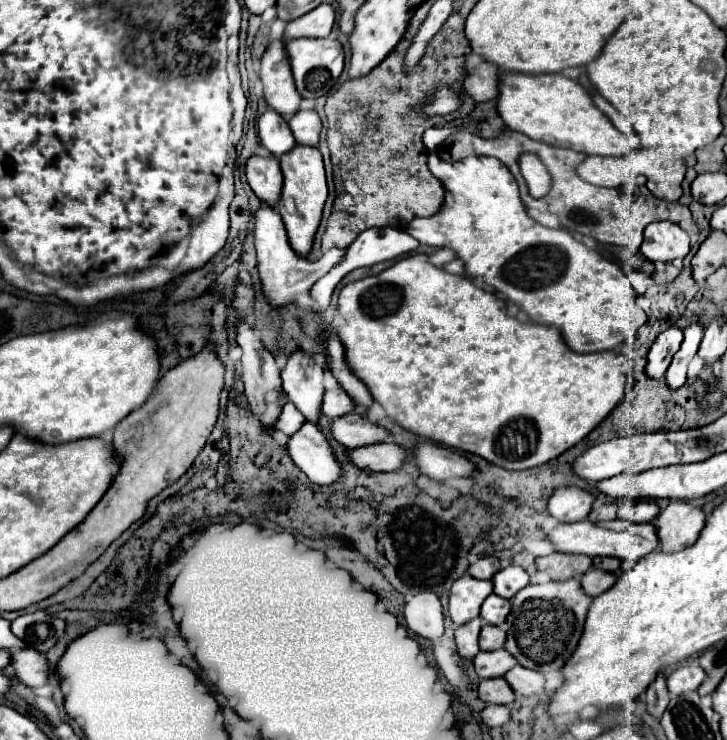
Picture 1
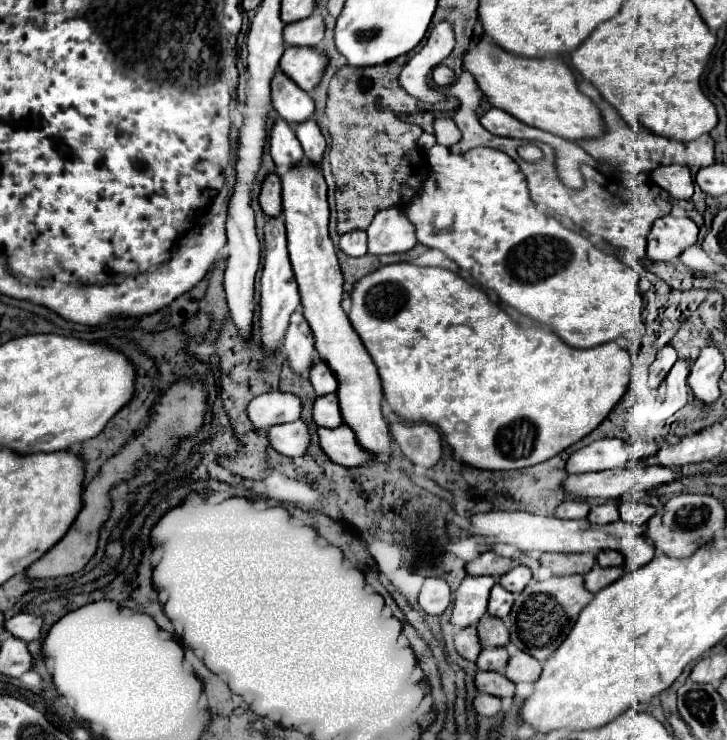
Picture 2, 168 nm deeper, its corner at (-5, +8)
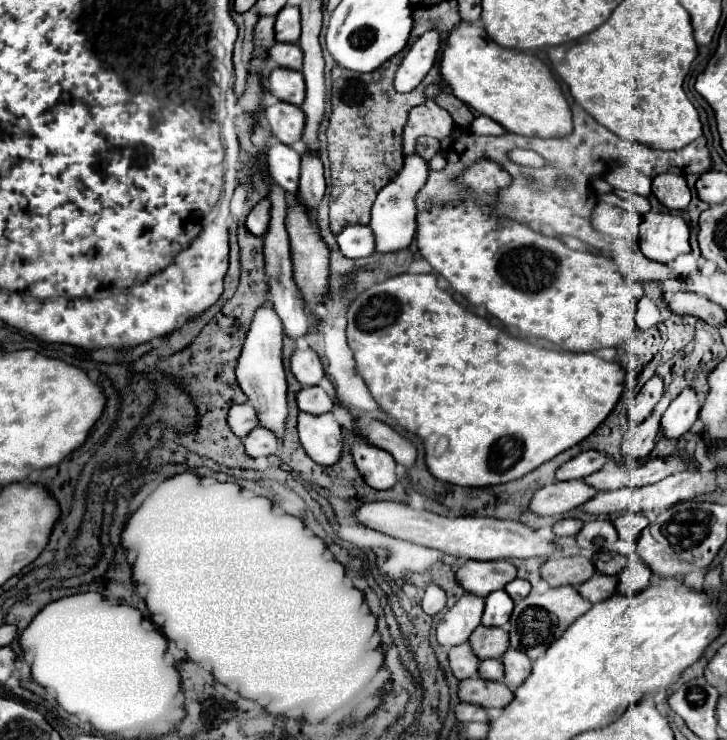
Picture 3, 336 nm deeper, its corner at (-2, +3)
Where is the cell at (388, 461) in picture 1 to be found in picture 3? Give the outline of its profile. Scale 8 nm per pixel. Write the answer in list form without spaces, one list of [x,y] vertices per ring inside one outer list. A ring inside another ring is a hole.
[[[301,411],[297,419],[297,431],[307,455],[315,463],[333,465],[339,461],[343,433],[333,413],[309,415]]]

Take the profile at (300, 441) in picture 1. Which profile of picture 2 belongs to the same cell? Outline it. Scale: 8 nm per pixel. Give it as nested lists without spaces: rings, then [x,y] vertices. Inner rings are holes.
[[[302,418],[298,422],[274,426],[270,430],[268,438],[270,438],[270,444],[274,446],[274,450],[278,450],[280,454],[290,456],[290,458],[304,456],[310,446],[310,430]]]

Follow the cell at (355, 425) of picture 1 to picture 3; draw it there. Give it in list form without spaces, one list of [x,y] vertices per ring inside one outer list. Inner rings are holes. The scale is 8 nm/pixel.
[[[315,385],[315,387],[303,387],[297,393],[297,405],[301,411],[321,415],[333,409],[333,399],[321,385]]]

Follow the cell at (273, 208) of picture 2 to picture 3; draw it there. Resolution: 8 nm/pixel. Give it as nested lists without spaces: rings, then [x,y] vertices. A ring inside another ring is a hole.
[[[263,199],[263,201],[257,203],[257,205],[253,207],[253,211],[247,215],[247,219],[245,219],[245,229],[247,229],[251,235],[263,237],[265,231],[267,231],[267,225],[269,225],[269,213],[271,213],[269,199]]]

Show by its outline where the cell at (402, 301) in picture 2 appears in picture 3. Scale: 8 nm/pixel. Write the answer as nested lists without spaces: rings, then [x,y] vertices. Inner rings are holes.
[[[403,273],[393,279],[387,279],[385,283],[373,285],[365,293],[361,293],[361,297],[357,297],[351,303],[347,313],[347,343],[355,355],[355,371],[367,383],[373,399],[381,405],[385,413],[393,415],[403,429],[407,429],[409,433],[417,435],[423,441],[425,463],[429,473],[439,481],[461,485],[461,487],[491,487],[491,485],[501,485],[507,481],[521,479],[529,471],[537,469],[539,465],[547,463],[561,451],[577,445],[587,435],[591,435],[619,403],[625,389],[625,369],[619,363],[603,361],[593,353],[567,353],[567,351],[559,353],[559,351],[543,349],[523,339],[515,339],[503,333],[499,327],[493,327],[487,319],[473,315],[463,305],[453,301],[449,293],[437,287],[437,277],[433,277],[433,273],[427,273],[427,275]]]

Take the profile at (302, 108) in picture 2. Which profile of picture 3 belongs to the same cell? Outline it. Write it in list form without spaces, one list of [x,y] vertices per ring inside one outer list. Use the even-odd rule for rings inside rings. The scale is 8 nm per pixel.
[[[275,101],[269,107],[265,107],[263,115],[271,127],[271,133],[281,143],[293,145],[301,139],[303,127],[305,127],[305,115],[303,115],[301,107],[291,105],[291,103],[283,103],[283,101]]]

